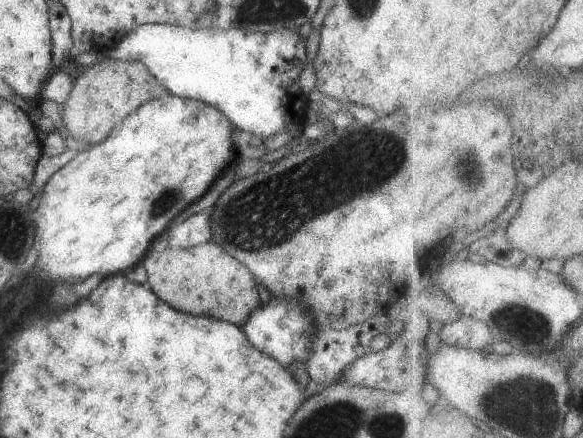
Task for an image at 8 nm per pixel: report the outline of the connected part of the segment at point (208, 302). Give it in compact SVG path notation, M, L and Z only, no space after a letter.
M215 242L185 250L167 248L163 252L151 252L149 258L143 260L143 266L149 274L149 288L161 300L187 314L203 314L217 320L229 320L240 327L261 305L258 282L253 273Z

